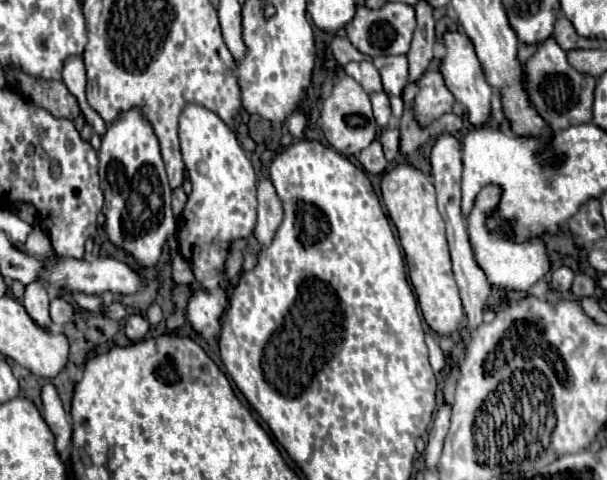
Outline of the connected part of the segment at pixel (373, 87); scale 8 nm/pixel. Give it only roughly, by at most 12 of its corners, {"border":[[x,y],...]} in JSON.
{"border":[[360,61],[360,85],[366,93],[382,91],[372,61]]}

